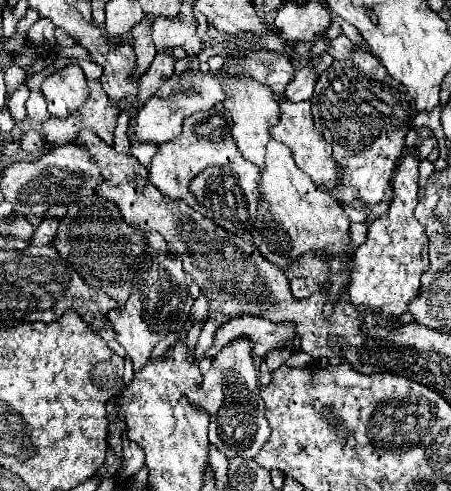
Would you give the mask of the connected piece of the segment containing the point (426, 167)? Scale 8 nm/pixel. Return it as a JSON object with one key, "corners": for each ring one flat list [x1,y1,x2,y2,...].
{"corners":[[427,158,421,160,421,164,419,164,419,172,421,172,421,176,419,176,419,194,423,194,423,186,425,186,425,182,427,182,427,178,433,170,435,170,433,162,429,162]]}

